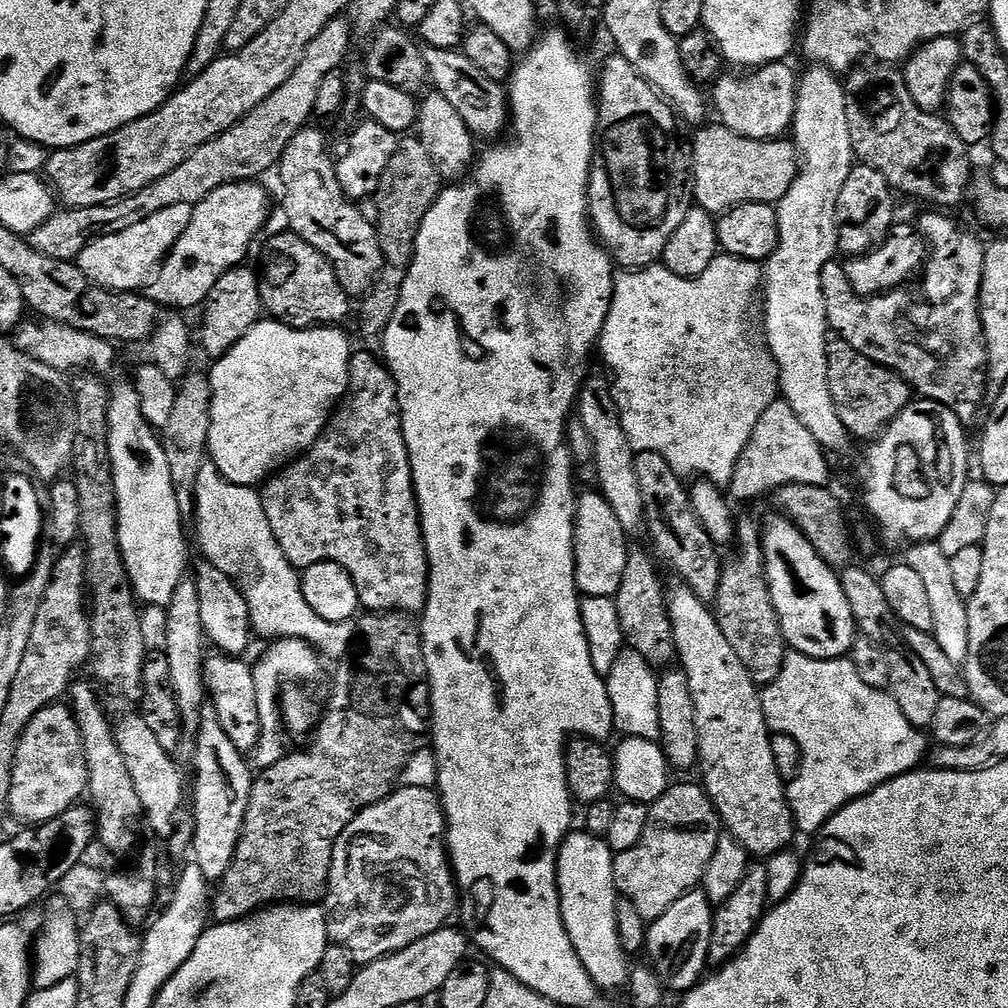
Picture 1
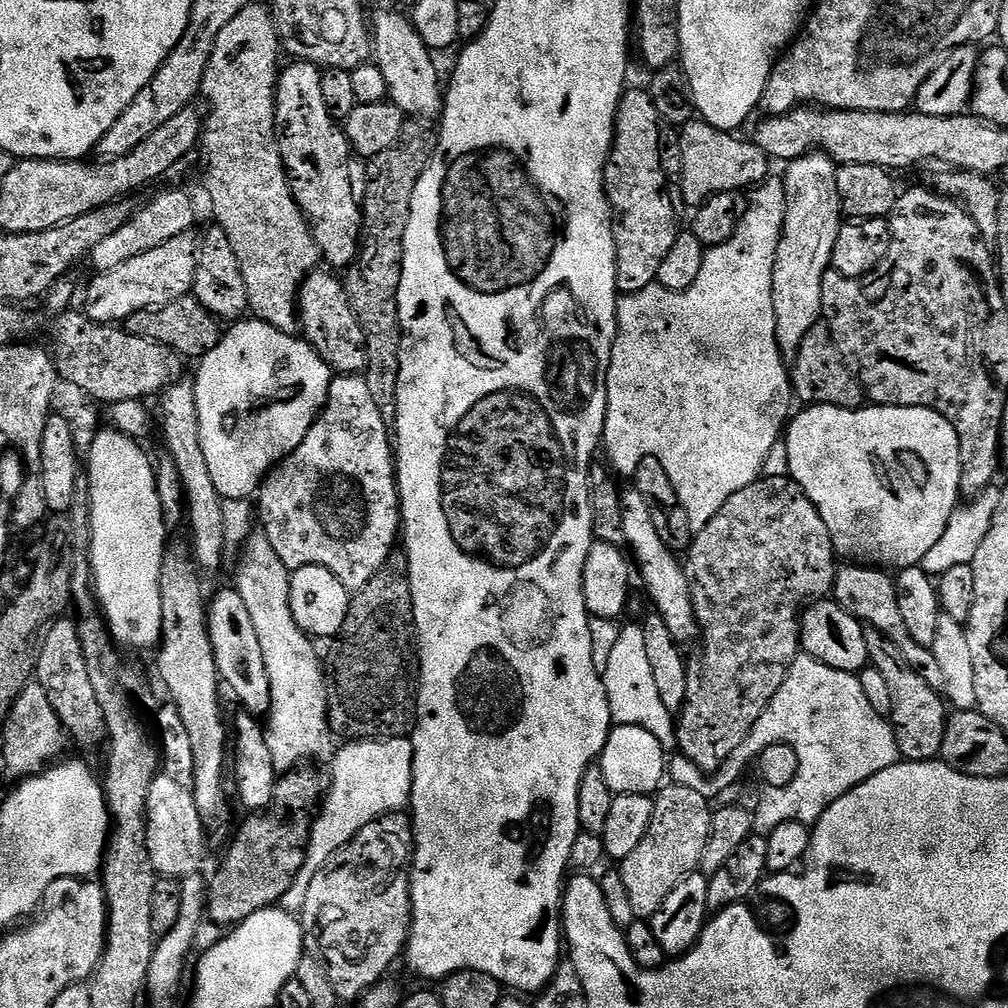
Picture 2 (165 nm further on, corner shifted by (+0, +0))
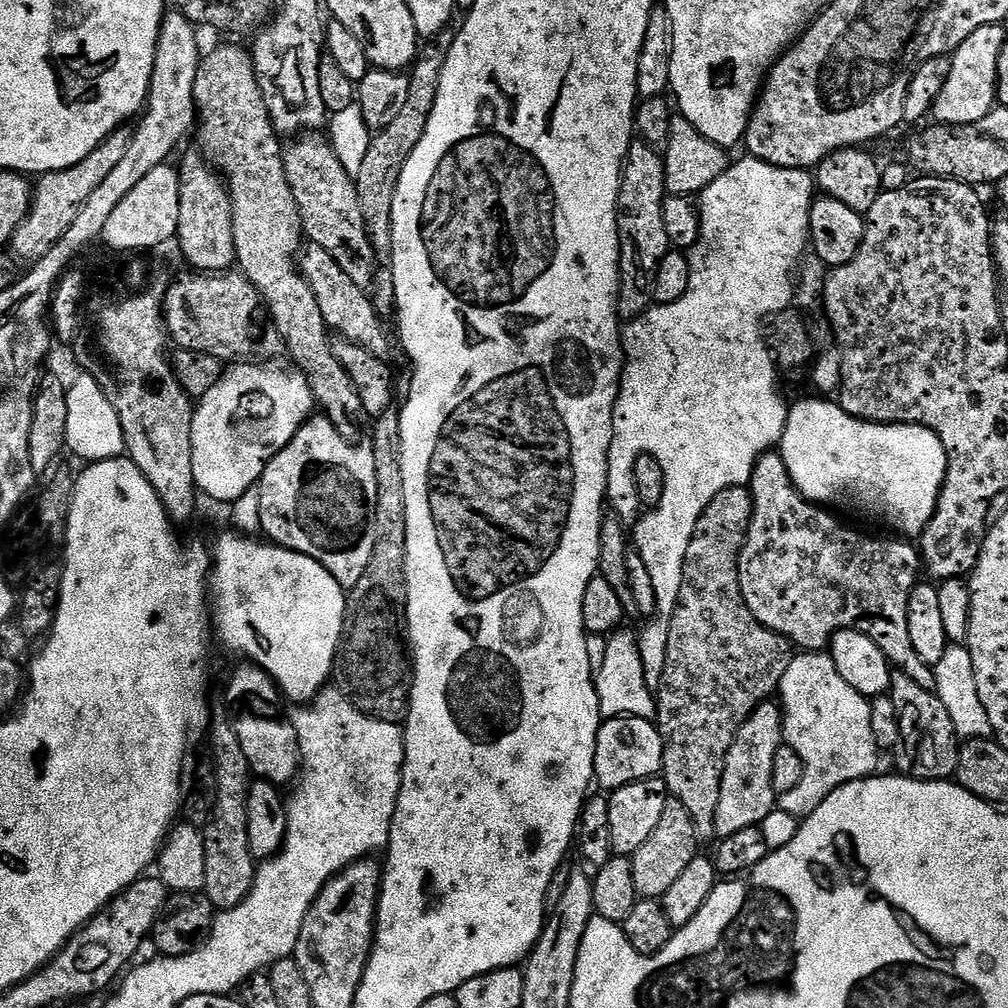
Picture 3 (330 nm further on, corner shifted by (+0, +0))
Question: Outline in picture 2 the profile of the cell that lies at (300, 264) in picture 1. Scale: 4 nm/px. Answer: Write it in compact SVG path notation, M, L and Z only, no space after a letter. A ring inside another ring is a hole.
M317 270L304 279L300 287L298 328L308 345L332 367L333 373L360 374L368 364L362 326L358 326L358 318L352 313L343 279L328 272Z

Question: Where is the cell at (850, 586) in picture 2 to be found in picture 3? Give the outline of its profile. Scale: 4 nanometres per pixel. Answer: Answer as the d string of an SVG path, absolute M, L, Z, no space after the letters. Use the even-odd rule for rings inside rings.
M776 450L766 452L758 458L758 462L752 471L750 491L752 494L752 521L748 527L746 542L742 546L740 557L738 558L738 586L742 590L742 598L746 602L750 614L754 614L754 618L758 622L762 622L762 626L766 626L771 632L776 633L776 635L781 638L787 638L797 649L805 652L825 651L825 649L829 647L832 635L834 635L835 632L851 630L866 634L866 638L870 638L874 642L874 646L878 646L878 650L882 650L882 654L888 659L889 665L891 665L895 671L906 674L906 678L911 678L917 686L922 686L922 690L935 692L936 669L933 665L922 662L922 658L918 658L918 653L914 650L914 642L910 642L910 626L908 625L910 594L922 576L922 557L917 545L904 538L887 540L884 536L867 536L866 533L859 532L858 529L851 528L848 524L843 524L843 522L836 517L839 515L837 515L835 511L812 503L812 501L806 499L805 496L794 487L790 474L784 465L784 460L780 457L779 451Z

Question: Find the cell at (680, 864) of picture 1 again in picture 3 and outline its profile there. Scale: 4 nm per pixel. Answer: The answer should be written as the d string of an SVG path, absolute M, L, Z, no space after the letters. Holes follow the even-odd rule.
M669 798L666 810L662 810L662 819L658 826L651 832L650 838L642 846L638 846L632 855L631 862L634 866L634 890L637 897L645 900L660 900L674 886L677 880L690 866L690 862L698 854L698 841L694 834L694 824L690 816L682 807L682 802Z

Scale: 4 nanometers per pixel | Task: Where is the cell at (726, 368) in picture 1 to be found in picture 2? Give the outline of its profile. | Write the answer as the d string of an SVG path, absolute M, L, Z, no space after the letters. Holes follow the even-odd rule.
M769 178L763 184L751 189L748 209L743 209L739 217L736 232L726 242L707 249L703 253L704 261L694 284L685 292L672 292L660 283L646 286L637 292L621 295L616 302L616 341L612 347L610 370L608 371L608 401L606 402L606 422L604 423L604 439L602 452L608 455L607 463L617 477L635 477L638 462L642 458L658 458L670 482L674 482L674 491L678 493L678 502L682 502L682 510L686 510L686 518L690 518L693 533L700 532L722 506L726 506L726 498L734 498L738 490L746 490L753 482L760 479L764 471L767 456L781 443L782 433L790 420L793 411L794 393L792 378L786 357L780 351L776 341L776 315L774 314L774 262L778 254L778 242L784 229L784 182L780 178Z

